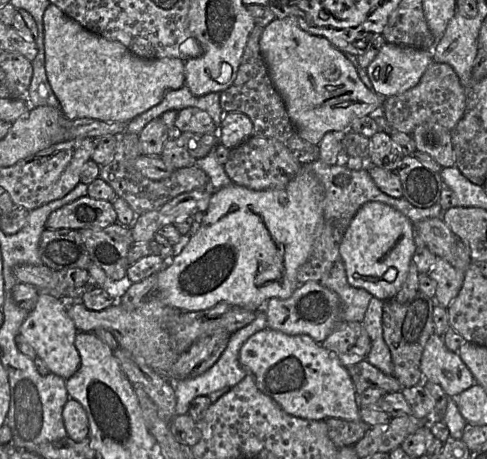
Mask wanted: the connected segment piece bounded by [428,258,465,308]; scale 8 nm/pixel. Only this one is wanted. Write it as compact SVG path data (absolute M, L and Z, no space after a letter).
M438 258L428 276L436 281L434 296L436 305L447 308L458 295L464 281L465 271L461 271L448 261Z

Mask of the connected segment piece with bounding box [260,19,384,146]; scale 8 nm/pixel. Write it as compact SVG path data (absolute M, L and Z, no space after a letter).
M274 19L263 28L260 48L271 81L304 140L318 146L326 133L343 133L355 119L382 110L384 98L365 86L346 55L326 38L303 31L294 21Z

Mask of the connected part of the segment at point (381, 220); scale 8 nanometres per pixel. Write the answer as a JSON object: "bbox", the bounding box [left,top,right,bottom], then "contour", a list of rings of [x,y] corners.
{"bbox":[339,201,417,301],"contour":[[[376,201],[363,204],[349,222],[339,246],[340,260],[349,284],[365,289],[382,301],[393,299],[407,277],[412,256],[417,249],[414,236],[413,223],[397,209]]]}

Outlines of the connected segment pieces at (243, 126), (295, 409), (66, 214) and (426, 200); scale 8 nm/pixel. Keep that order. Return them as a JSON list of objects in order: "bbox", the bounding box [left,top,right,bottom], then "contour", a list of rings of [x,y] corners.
[{"bbox":[217,113,253,149],"contour":[[[243,113],[224,114],[217,131],[218,144],[232,149],[253,136],[253,124]]]},{"bbox":[239,328,362,421],"contour":[[[270,328],[250,336],[239,352],[239,362],[251,374],[257,388],[271,397],[286,413],[309,420],[340,418],[362,421],[352,379],[337,356],[308,335],[288,335]]]},{"bbox":[46,197,117,229],"contour":[[[80,197],[56,210],[46,221],[50,229],[104,228],[117,222],[117,213],[111,201]]]},{"bbox":[394,156,445,208],"contour":[[[404,156],[394,172],[401,181],[403,198],[413,206],[427,208],[438,203],[445,187],[438,172],[430,170],[414,156]]]}]

